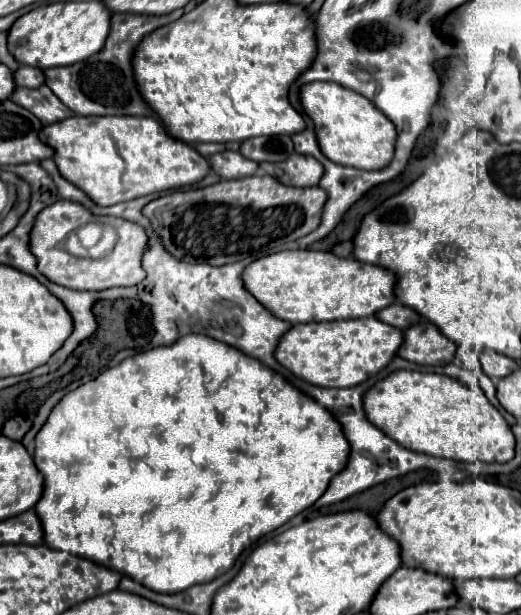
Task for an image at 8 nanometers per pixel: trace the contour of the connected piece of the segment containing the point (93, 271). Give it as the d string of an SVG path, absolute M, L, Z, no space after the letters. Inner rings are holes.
M64 199L44 207L44 211L36 215L30 231L30 253L38 261L38 271L52 283L76 291L102 291L138 285L146 277L140 267L146 243L148 237L140 225L116 217L96 217L82 205ZM105 223L114 225L116 233L113 229L106 229Z

